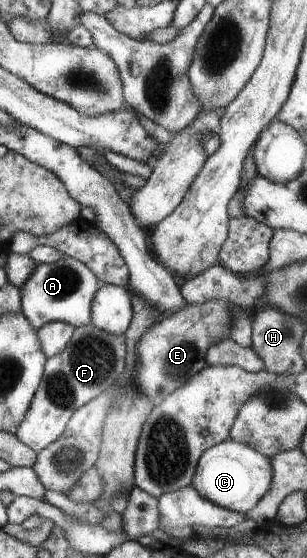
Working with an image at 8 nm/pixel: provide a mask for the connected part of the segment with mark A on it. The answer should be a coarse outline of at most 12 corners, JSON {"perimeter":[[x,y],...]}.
{"perimeter":[[74,258],[37,263],[20,285],[34,330],[90,323],[99,285]]}

